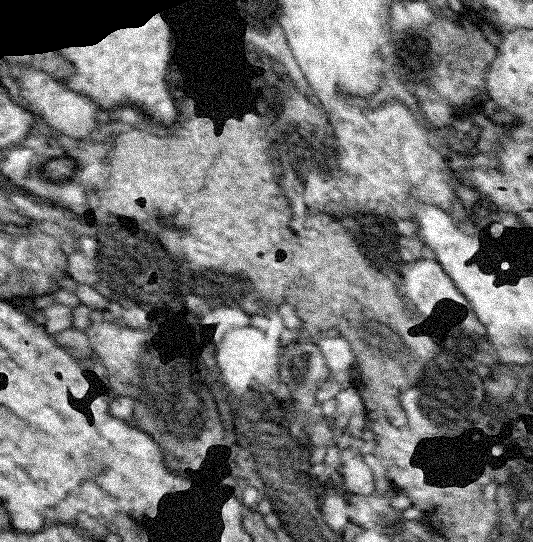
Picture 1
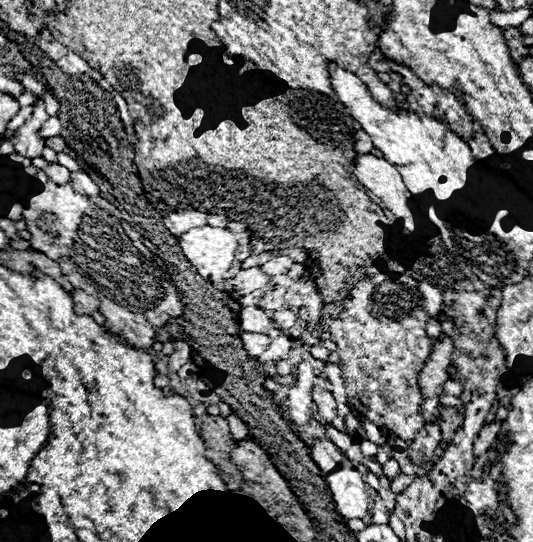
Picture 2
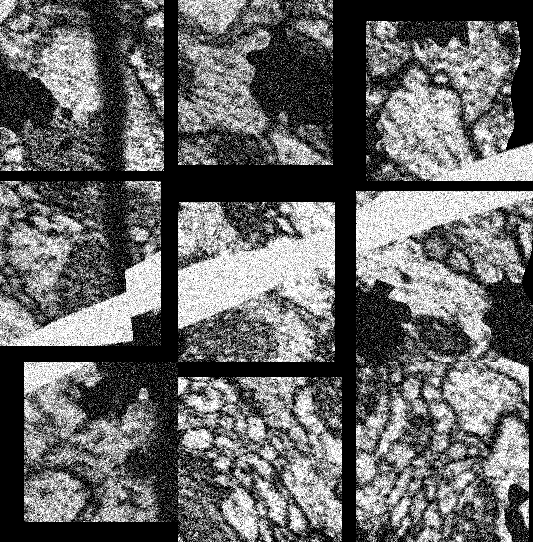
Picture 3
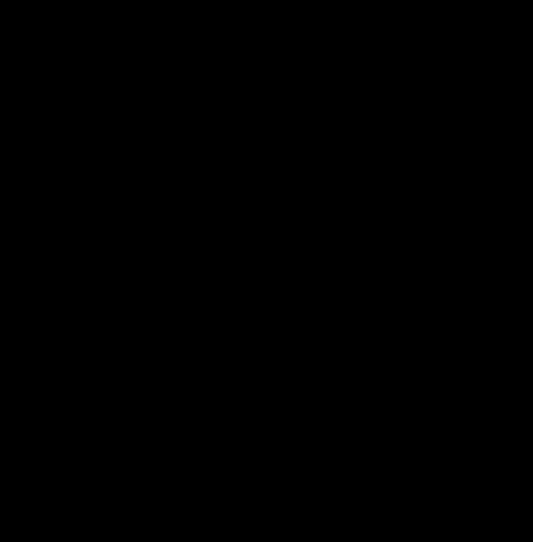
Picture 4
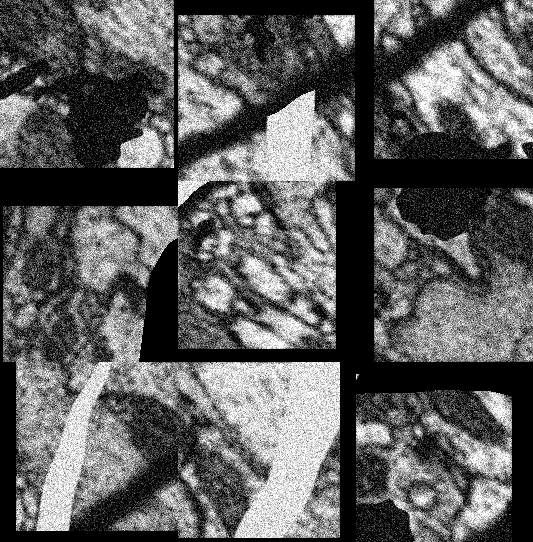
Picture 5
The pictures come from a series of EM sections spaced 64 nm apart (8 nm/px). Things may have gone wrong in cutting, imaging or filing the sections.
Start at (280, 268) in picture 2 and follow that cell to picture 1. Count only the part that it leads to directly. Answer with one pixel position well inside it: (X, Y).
(340, 356)

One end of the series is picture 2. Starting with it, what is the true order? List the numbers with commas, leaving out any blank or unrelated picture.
2, 3, 5, 1

